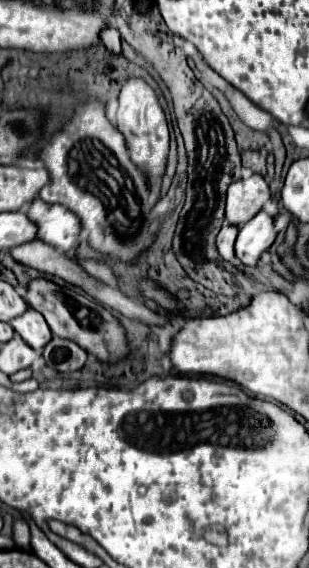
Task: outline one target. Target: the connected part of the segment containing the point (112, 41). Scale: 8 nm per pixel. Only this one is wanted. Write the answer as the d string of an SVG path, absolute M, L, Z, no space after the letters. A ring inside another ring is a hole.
M109 25L107 29L104 29L100 35L105 47L114 55L119 55L122 52L121 37L119 31L116 28Z

